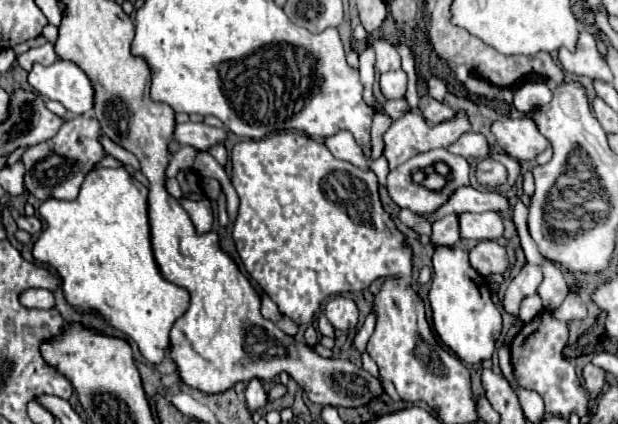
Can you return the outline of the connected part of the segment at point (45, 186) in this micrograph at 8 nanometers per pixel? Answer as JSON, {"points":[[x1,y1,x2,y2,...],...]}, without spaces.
{"points":[[91,114,73,116,63,122,57,136,51,140,27,148,23,152,23,164,27,168,25,188,39,200,75,200,85,176,93,170,97,162,101,162,107,152,101,146,101,124]]}

